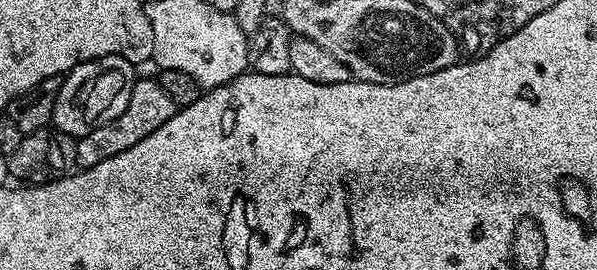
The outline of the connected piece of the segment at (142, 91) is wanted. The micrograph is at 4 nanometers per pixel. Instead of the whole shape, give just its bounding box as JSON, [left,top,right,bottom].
[75,77,176,168]

